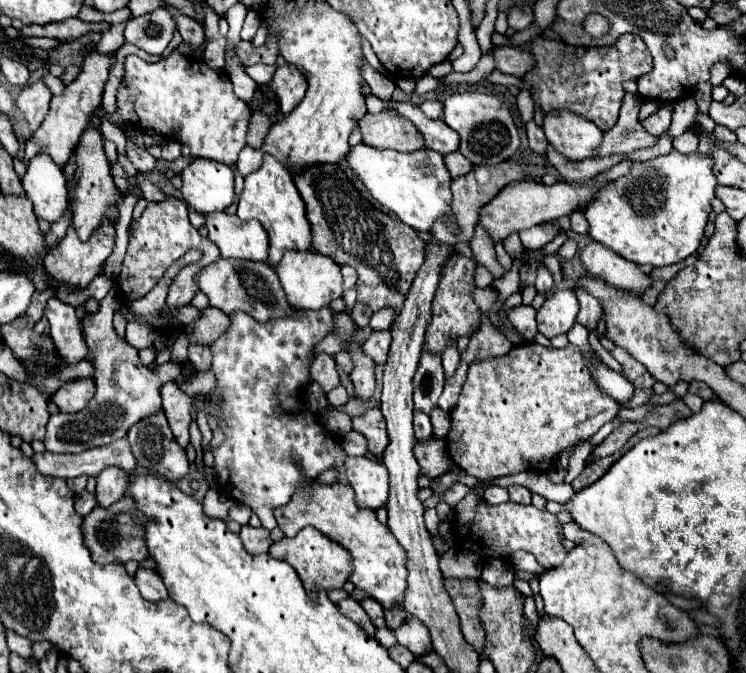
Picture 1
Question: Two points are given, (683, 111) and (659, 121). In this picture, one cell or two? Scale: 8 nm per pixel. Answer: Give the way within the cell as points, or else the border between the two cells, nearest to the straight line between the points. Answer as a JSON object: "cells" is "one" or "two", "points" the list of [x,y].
{"cells":"two","points":[[668,131],[669,127],[671,126],[674,114],[673,103]]}

